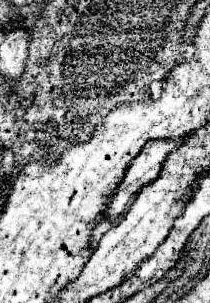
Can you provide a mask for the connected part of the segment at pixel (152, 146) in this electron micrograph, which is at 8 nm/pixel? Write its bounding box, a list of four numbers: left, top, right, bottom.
[102,140,184,220]

